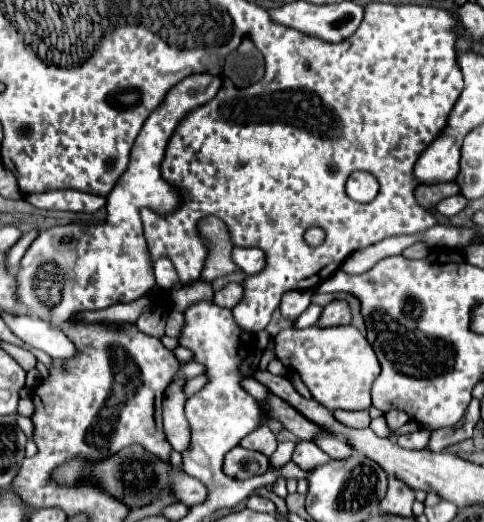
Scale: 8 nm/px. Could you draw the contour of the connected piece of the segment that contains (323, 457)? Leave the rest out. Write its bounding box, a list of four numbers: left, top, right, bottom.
[291,441,329,473]

